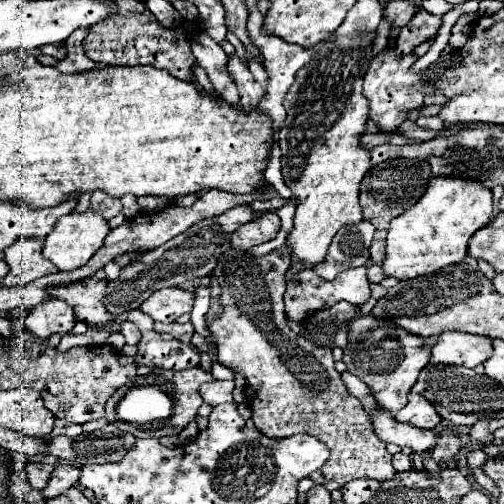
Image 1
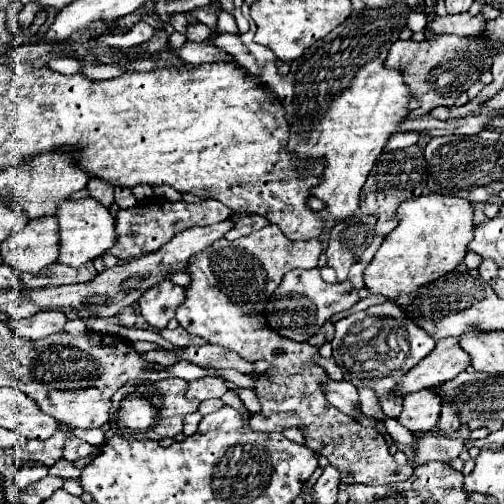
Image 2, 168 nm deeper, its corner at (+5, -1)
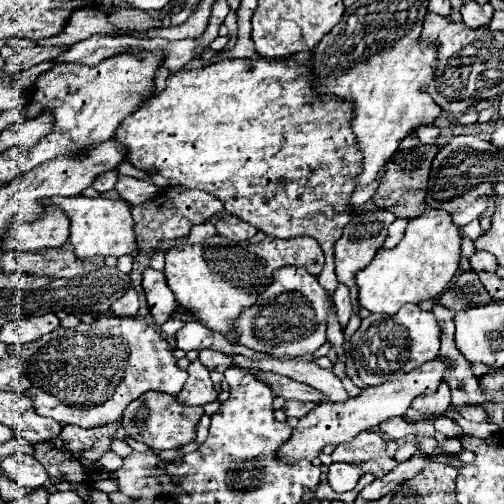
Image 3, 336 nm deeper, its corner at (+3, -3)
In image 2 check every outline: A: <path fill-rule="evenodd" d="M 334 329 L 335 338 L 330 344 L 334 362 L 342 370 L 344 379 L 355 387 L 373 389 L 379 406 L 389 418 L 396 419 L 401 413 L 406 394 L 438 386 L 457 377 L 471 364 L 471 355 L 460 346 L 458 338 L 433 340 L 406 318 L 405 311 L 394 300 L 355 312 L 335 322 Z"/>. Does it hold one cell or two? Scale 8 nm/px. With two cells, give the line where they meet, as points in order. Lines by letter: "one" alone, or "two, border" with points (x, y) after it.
A: two, border (436, 341), (433, 348), (401, 378), (401, 381), (393, 389), (402, 397)

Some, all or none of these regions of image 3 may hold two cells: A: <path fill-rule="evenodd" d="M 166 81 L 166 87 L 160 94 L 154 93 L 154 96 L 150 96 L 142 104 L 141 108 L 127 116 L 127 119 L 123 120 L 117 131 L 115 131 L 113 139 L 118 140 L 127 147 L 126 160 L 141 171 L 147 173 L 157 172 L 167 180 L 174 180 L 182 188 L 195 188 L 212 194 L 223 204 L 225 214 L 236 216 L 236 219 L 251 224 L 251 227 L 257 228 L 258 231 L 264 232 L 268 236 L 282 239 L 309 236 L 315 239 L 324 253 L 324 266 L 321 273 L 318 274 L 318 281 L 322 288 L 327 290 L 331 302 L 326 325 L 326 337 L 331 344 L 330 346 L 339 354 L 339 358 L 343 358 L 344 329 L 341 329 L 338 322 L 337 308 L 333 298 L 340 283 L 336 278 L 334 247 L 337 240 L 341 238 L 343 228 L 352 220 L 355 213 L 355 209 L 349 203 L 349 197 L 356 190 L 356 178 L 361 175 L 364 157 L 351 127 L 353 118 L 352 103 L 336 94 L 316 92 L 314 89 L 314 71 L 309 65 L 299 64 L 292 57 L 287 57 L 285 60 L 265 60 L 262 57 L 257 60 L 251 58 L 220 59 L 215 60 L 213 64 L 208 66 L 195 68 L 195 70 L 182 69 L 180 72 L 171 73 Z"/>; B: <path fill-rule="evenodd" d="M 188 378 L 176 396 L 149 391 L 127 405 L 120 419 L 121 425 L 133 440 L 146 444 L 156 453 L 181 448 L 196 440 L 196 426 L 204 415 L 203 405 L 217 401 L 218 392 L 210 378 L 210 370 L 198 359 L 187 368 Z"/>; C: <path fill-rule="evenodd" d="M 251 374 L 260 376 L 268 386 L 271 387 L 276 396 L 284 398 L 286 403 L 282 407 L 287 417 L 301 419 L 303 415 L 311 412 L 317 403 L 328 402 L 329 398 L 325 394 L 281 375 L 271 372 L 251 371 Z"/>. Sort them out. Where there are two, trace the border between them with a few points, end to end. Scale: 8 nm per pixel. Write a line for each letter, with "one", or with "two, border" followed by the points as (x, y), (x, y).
A: one
B: two, border (176, 396), (175, 398), (180, 403), (191, 406), (199, 405), (201, 407)
C: two, border (286, 402), (307, 401), (316, 403)

